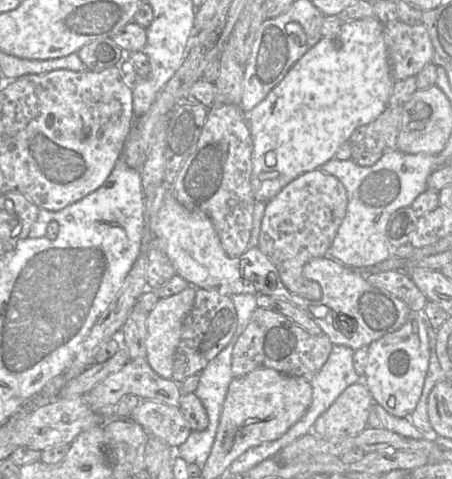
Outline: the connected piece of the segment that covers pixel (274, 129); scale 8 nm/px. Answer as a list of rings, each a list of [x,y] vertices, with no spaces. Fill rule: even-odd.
[[[375,17],[342,23],[335,36],[322,37],[290,68],[266,98],[245,115],[253,139],[251,184],[257,201],[269,202],[291,181],[333,159],[340,145],[350,139],[356,128],[367,126],[388,107],[395,79],[383,29],[384,24]]]

